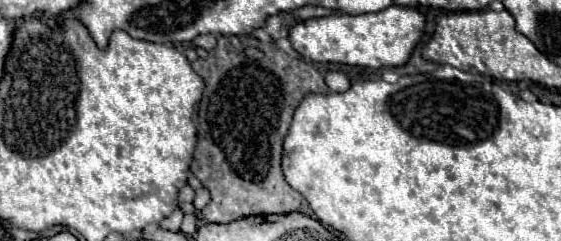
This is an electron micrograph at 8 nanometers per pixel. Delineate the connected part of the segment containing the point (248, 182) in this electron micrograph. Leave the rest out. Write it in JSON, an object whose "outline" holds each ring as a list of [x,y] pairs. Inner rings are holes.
{"outline":[[[220,36],[218,46],[206,60],[198,58],[192,62],[192,68],[204,78],[206,88],[198,110],[198,146],[190,170],[210,190],[212,200],[206,208],[202,208],[202,216],[208,222],[232,222],[242,216],[288,214],[298,210],[302,204],[302,194],[296,192],[282,174],[282,144],[302,98],[310,92],[328,94],[330,90],[314,66],[290,58],[286,52],[274,46],[274,42],[256,42],[262,44],[262,66],[260,60],[248,58],[244,54],[250,44],[238,42],[234,36]]]}

